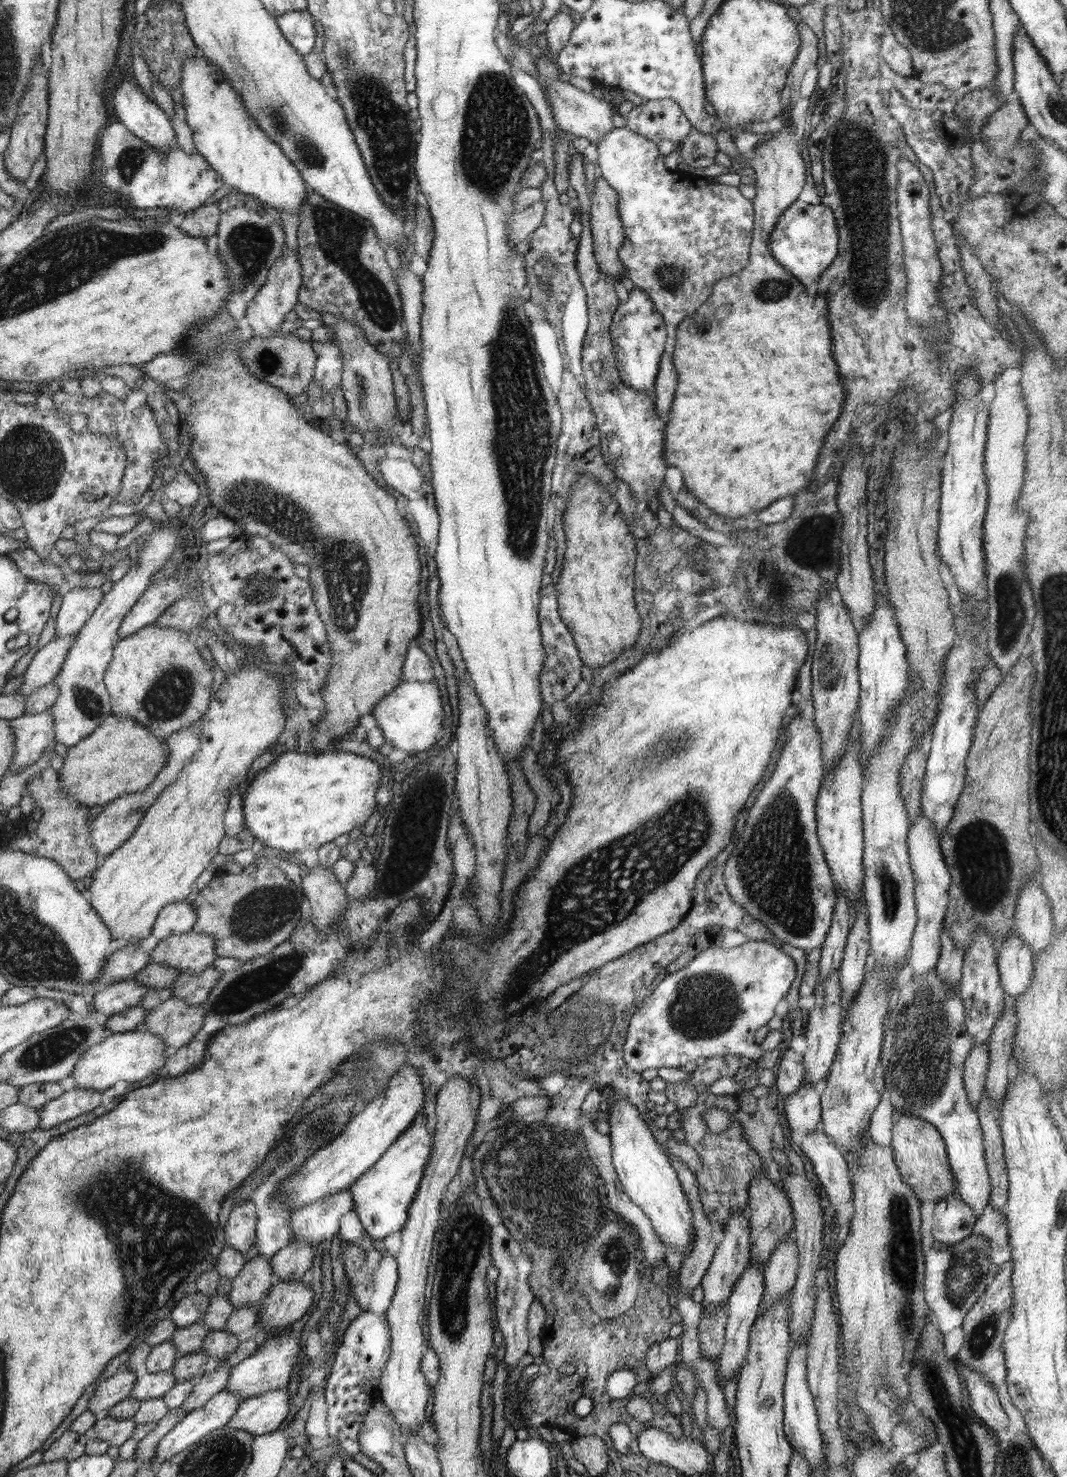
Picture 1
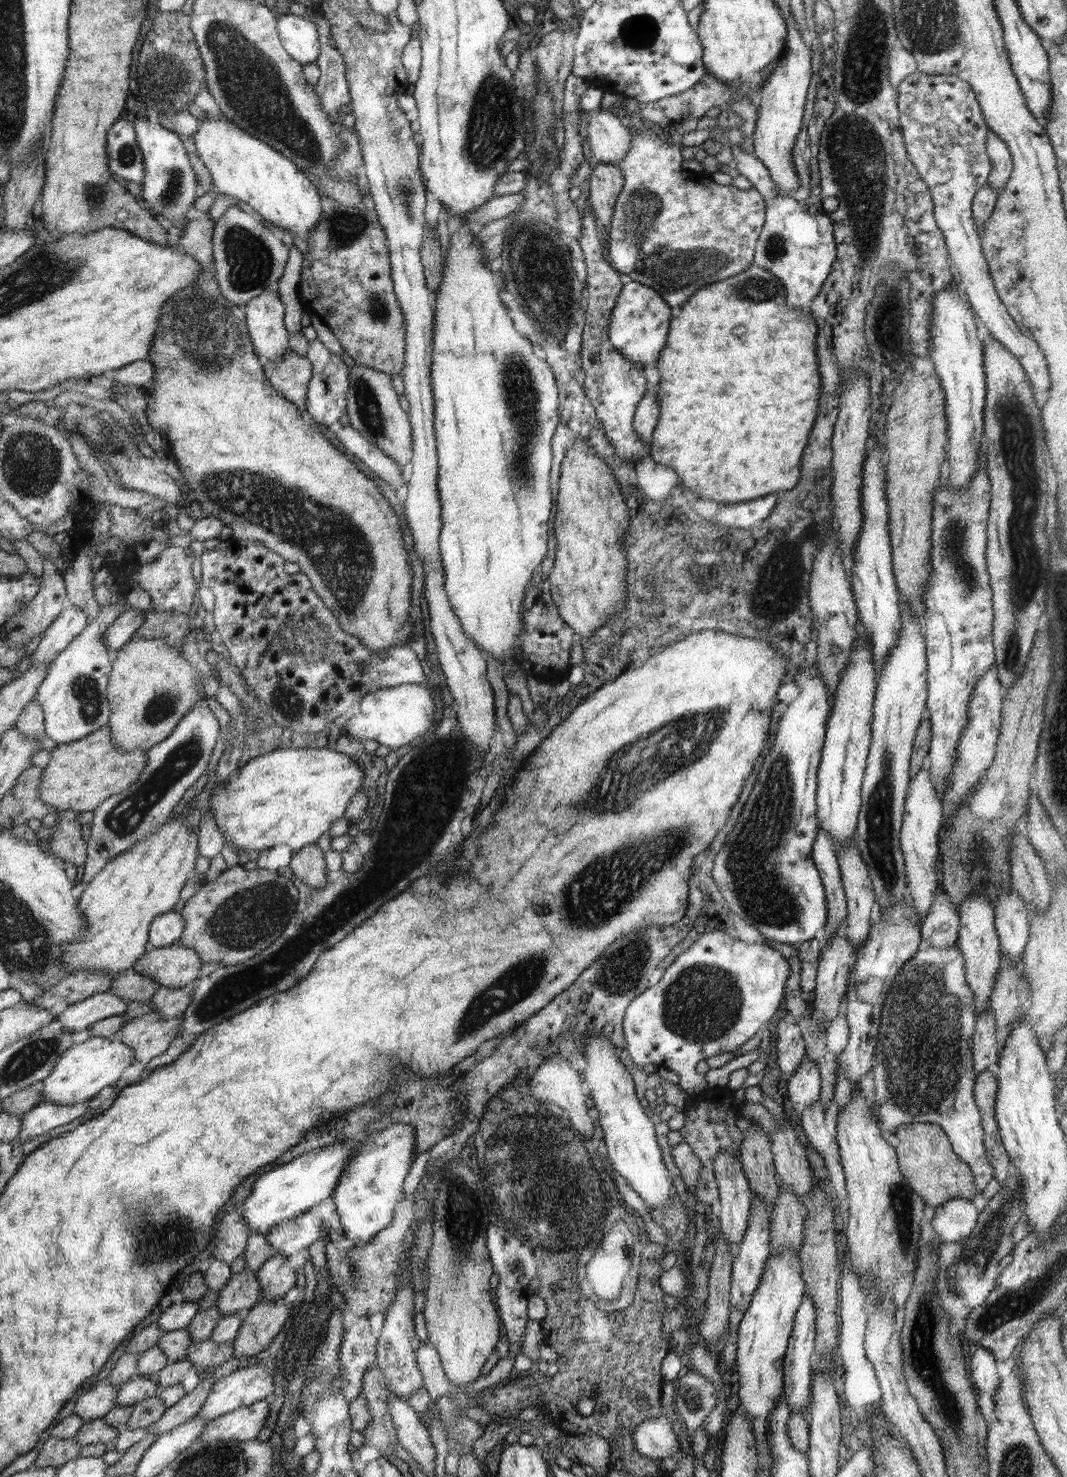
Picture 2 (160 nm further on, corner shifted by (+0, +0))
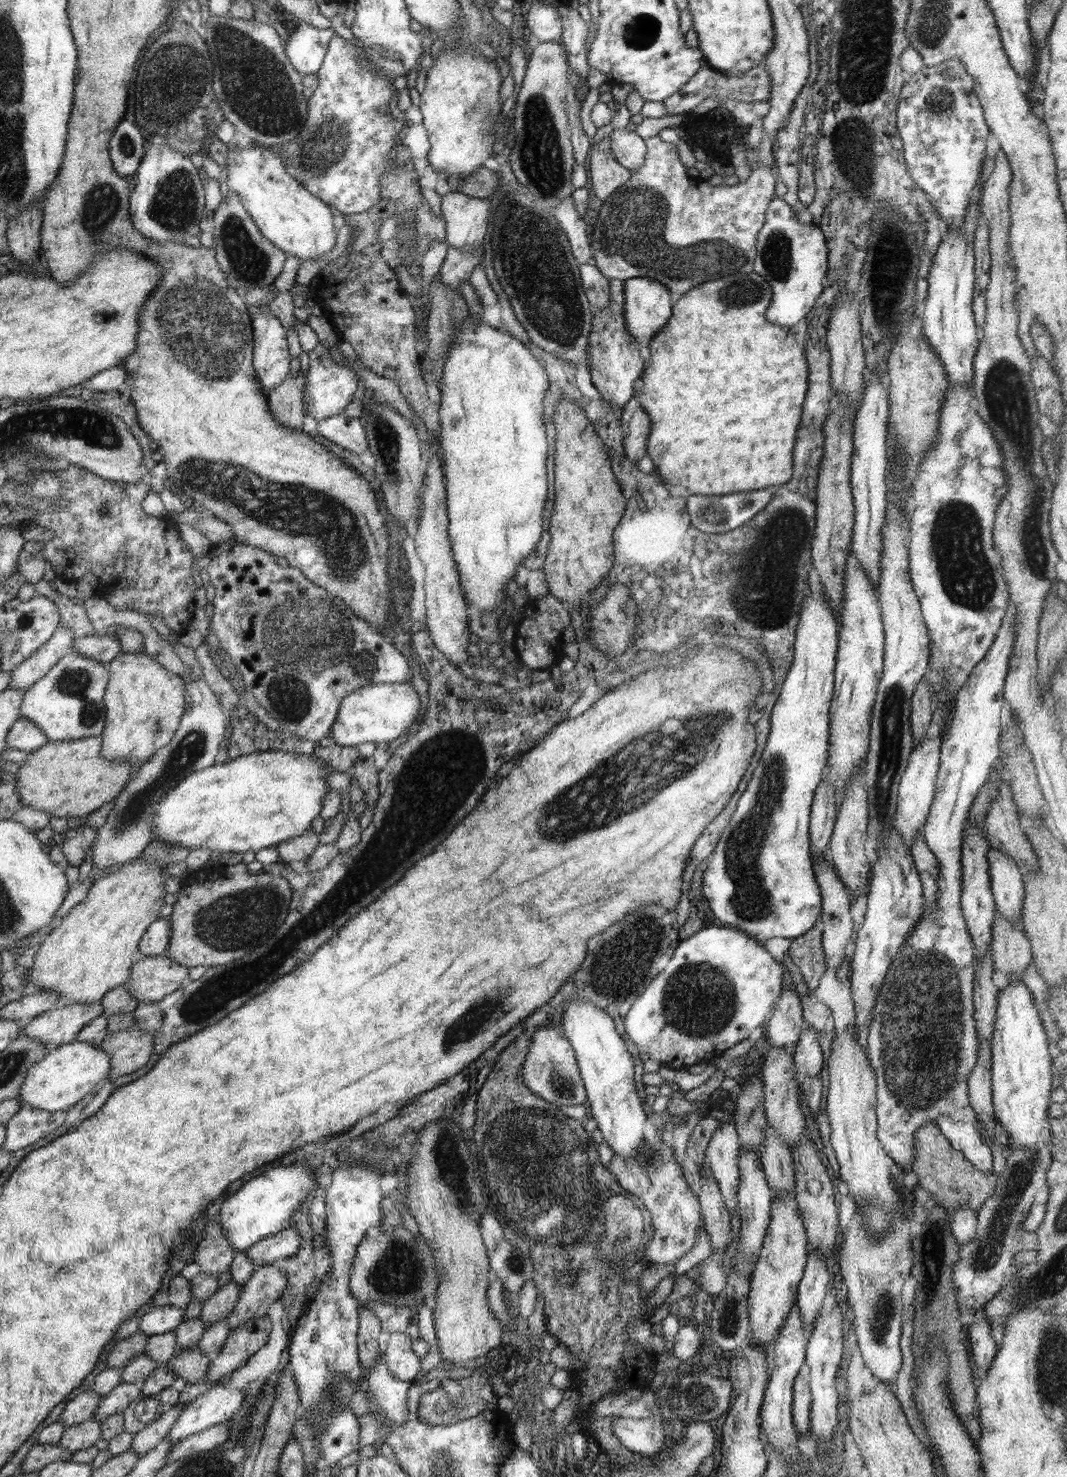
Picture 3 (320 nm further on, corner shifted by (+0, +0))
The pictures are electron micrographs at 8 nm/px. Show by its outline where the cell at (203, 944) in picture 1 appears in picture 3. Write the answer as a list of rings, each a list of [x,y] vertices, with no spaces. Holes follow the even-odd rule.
[[[145,957],[134,963],[127,982],[138,1002],[159,1002],[179,989],[189,969],[167,957]]]

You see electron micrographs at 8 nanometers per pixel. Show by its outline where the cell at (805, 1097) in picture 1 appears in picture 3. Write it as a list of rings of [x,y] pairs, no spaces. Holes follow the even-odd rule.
[[[805,1026],[803,1034],[796,1042],[792,1060],[794,1060],[800,1080],[807,1076],[818,1075],[820,1077],[820,1072],[824,1068],[824,1054],[818,1040],[817,1030]]]

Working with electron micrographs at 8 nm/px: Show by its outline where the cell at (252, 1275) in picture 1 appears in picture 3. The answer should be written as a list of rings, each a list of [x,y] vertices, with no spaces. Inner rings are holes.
[[[233,1281],[223,1285],[216,1294],[202,1302],[199,1318],[208,1325],[225,1320],[234,1310],[240,1291],[241,1285]]]

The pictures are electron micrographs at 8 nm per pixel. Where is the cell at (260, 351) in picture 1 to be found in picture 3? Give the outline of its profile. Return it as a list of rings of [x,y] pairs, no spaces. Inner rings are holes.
[[[299,372],[298,377],[287,378],[266,396],[269,401],[269,410],[272,411],[276,421],[294,431],[302,430],[306,416],[302,404],[302,392],[305,386],[306,379]]]

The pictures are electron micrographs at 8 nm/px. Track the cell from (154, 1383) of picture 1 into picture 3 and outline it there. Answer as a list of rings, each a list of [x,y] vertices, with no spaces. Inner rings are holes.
[[[121,1382],[98,1404],[94,1419],[100,1422],[114,1414],[123,1414],[134,1402],[140,1402],[142,1398],[145,1396],[142,1395],[142,1390],[138,1386]]]

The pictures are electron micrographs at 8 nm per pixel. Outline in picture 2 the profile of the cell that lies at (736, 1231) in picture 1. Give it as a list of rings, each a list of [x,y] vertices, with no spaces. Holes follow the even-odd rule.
[[[722,1149],[715,1156],[713,1173],[720,1194],[718,1196],[719,1201],[716,1205],[716,1213],[719,1216],[721,1232],[724,1234],[724,1238],[728,1241],[731,1249],[735,1250],[748,1226],[747,1222],[753,1200],[753,1194],[750,1190],[751,1186],[741,1160],[730,1149]]]

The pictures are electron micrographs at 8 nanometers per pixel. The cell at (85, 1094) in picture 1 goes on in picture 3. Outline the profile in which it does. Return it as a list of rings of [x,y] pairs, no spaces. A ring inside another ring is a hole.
[[[22,1104],[5,1124],[6,1136],[1,1148],[8,1153],[21,1152],[40,1145],[52,1131],[69,1121],[67,1111],[46,1112]]]

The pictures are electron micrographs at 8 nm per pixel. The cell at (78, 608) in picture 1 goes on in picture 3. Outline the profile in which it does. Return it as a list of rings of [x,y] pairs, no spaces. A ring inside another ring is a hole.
[[[58,628],[46,645],[12,670],[7,688],[27,691],[52,670],[73,646],[74,639],[74,632],[67,628]]]

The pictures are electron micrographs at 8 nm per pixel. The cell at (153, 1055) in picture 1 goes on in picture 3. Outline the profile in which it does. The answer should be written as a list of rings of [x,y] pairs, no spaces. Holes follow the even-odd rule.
[[[75,1040],[50,1051],[42,1062],[32,1065],[20,1085],[18,1097],[29,1108],[46,1112],[67,1111],[92,1091],[100,1080],[108,1078],[110,1067],[110,1058],[102,1049],[92,1043]]]

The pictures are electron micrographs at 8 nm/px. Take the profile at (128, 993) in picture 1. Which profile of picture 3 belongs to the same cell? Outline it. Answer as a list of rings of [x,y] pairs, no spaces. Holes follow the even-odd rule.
[[[101,1001],[93,1004],[65,1004],[47,1010],[35,1016],[25,1027],[21,1028],[20,1036],[33,1038],[51,1051],[61,1045],[75,1041],[78,1032],[93,1018],[103,1014]]]

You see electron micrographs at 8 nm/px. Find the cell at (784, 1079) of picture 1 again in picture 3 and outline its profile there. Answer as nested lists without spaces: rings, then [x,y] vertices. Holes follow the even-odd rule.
[[[784,988],[775,1002],[774,1012],[765,1023],[770,1045],[793,1054],[796,1042],[803,1034],[805,1024],[803,1006],[794,988]]]

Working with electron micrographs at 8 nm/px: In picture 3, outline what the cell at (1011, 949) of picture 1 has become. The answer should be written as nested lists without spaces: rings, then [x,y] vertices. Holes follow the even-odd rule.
[[[992,848],[987,852],[987,863],[997,913],[1010,922],[1021,922],[1024,898],[1022,868],[1009,854]]]

